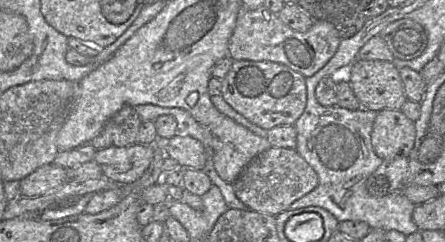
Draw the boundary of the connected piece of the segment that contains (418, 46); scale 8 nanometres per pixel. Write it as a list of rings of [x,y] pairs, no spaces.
[[[403,18],[388,24],[379,34],[394,58],[409,61],[419,57],[426,49],[428,37],[416,21]]]

